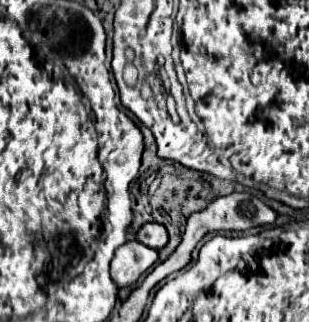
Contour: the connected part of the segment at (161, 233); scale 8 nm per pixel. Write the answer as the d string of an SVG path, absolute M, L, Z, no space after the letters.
M146 223L140 227L140 231L136 233L136 239L148 247L160 249L166 245L168 241L168 233L160 223Z

